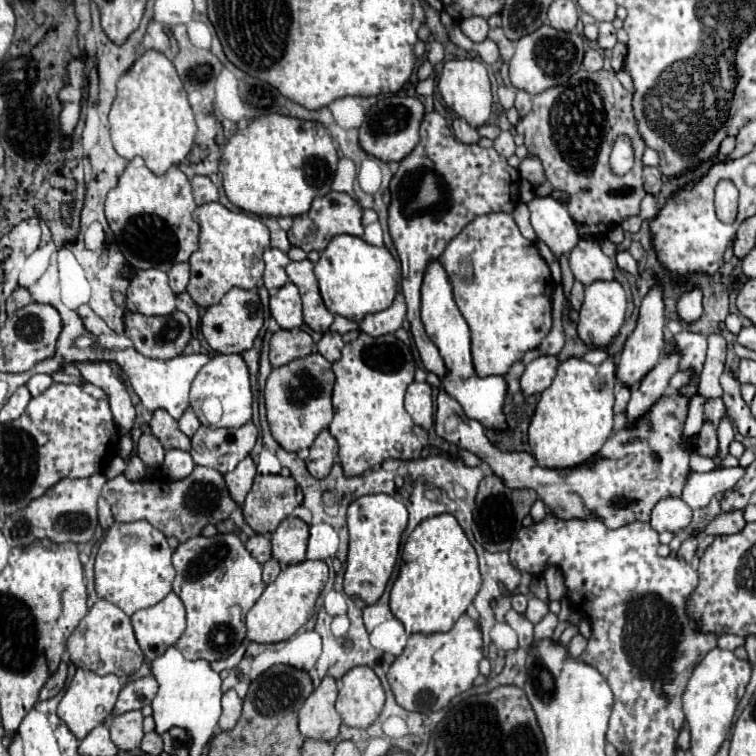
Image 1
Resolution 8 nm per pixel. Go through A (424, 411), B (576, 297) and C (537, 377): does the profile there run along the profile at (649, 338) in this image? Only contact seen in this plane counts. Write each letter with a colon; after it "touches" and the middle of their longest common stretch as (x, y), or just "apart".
A: apart
B: apart
C: apart

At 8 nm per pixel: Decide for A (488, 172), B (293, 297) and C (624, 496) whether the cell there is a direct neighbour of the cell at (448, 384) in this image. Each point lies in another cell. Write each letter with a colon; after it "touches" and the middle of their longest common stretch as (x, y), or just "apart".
A: touches (423, 324)
B: apart
C: touches (462, 409)

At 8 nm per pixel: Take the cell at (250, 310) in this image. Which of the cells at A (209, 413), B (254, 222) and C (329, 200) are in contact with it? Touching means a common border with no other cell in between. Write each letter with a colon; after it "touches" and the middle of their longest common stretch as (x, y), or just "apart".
A: touches (228, 353)
B: touches (223, 296)
C: apart

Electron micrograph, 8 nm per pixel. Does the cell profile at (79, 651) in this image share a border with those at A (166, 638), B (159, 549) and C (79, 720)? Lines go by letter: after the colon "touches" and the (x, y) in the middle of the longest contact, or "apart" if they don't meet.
A: touches (136, 639)
B: touches (116, 605)
C: touches (101, 674)

